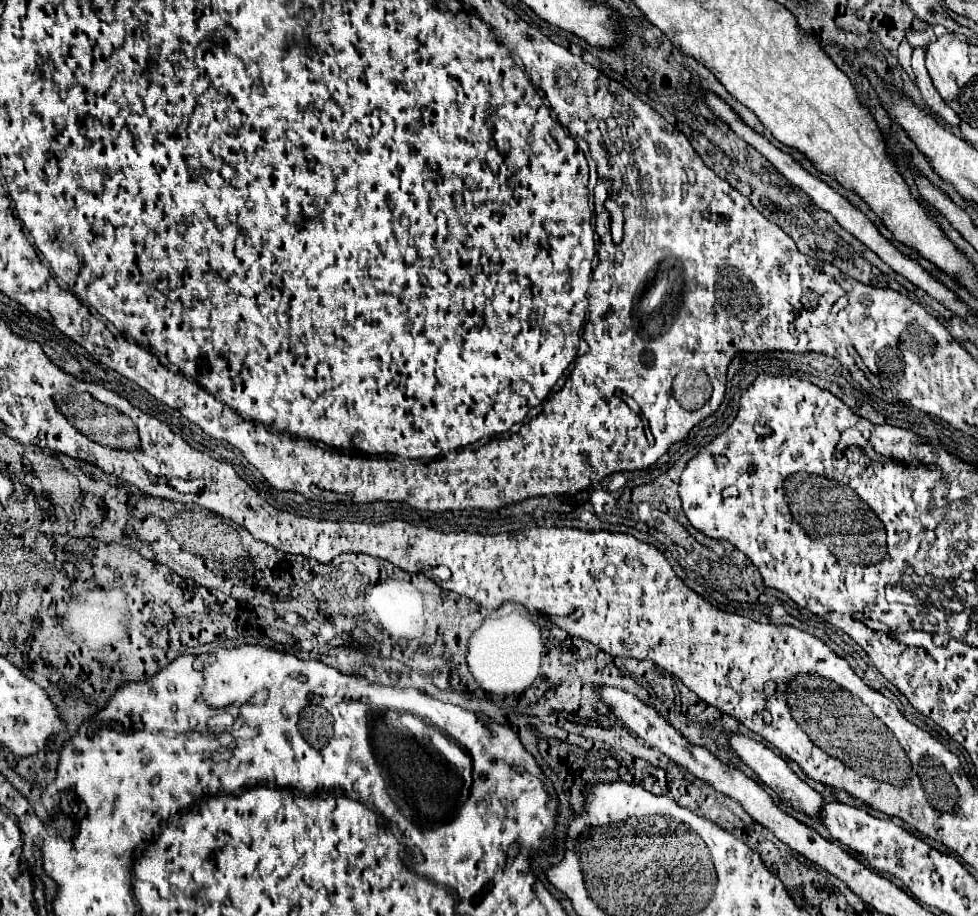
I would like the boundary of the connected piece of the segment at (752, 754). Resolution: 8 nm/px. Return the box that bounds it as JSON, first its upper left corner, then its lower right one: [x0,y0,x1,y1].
[728,734,822,816]

